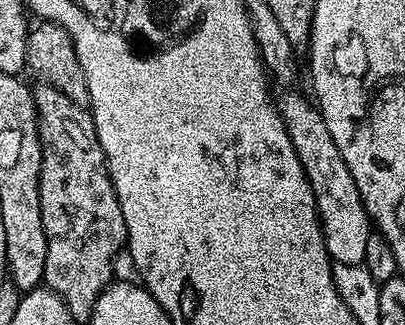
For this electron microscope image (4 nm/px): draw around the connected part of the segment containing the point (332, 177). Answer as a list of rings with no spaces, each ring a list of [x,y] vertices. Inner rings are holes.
[[[299,94],[278,95],[277,105],[279,115],[289,132],[289,140],[293,140],[293,152],[297,152],[297,160],[301,160],[301,168],[313,188],[315,197],[315,211],[319,213],[319,229],[323,231],[323,243],[330,254],[332,263],[340,262],[350,266],[362,266],[366,263],[365,248],[369,244],[373,227],[371,217],[365,212],[361,196],[357,192],[357,184],[341,156],[337,152],[337,144],[333,144],[333,136],[329,136],[329,128],[325,128],[325,120],[321,116],[318,106],[310,97],[302,98]]]

